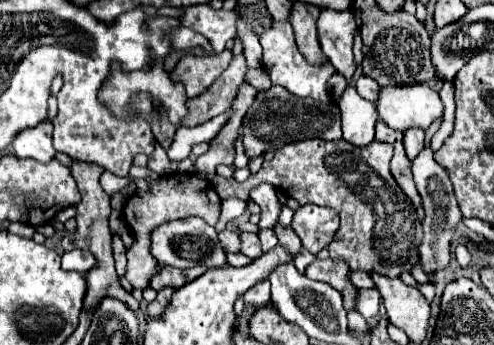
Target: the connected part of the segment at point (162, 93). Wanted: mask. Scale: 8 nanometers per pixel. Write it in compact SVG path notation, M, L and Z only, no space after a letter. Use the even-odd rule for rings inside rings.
M153 59L149 69L137 69L137 71L127 71L127 73L121 67L121 63L113 61L111 73L99 91L99 99L111 111L111 115L119 121L145 119L147 123L151 123L153 119L165 115L177 129L181 127L181 119L185 117L185 111L189 111L189 107L185 107L185 99L187 99L185 87L181 87L181 83L173 83L171 73L165 69L165 59ZM139 93L149 93L151 103L153 103L153 109L149 113L141 113L141 111L137 111L137 107L133 107L131 99L133 99L133 95L139 95Z

